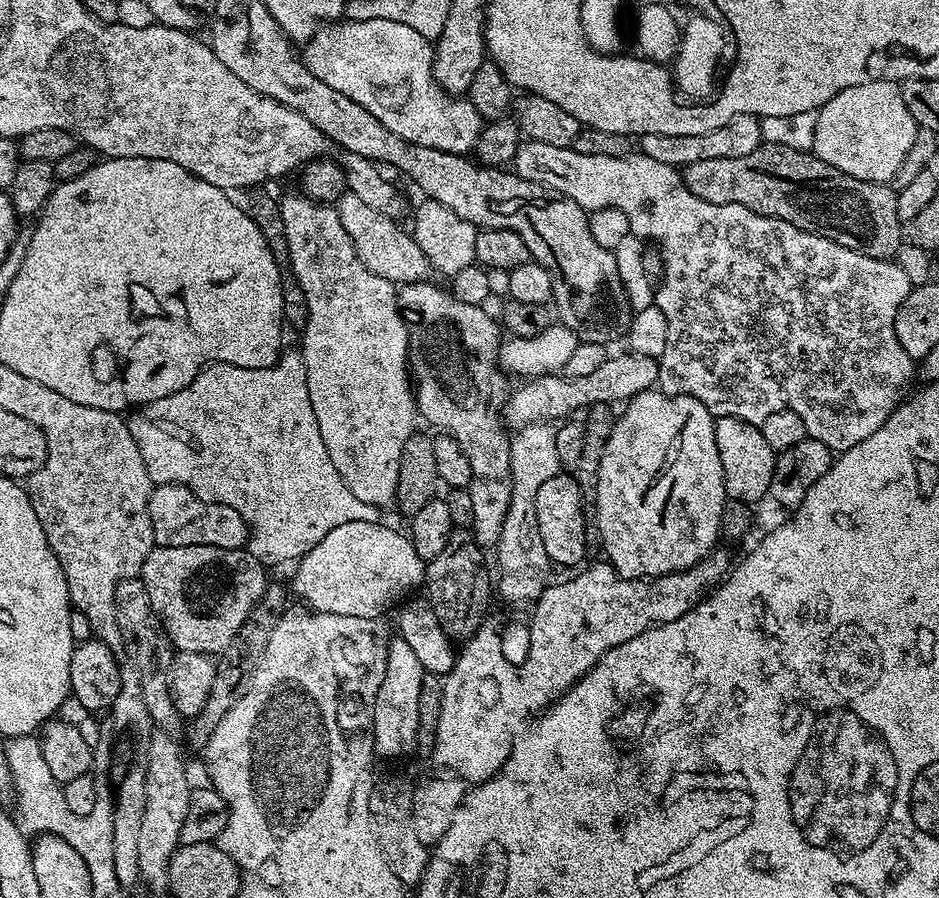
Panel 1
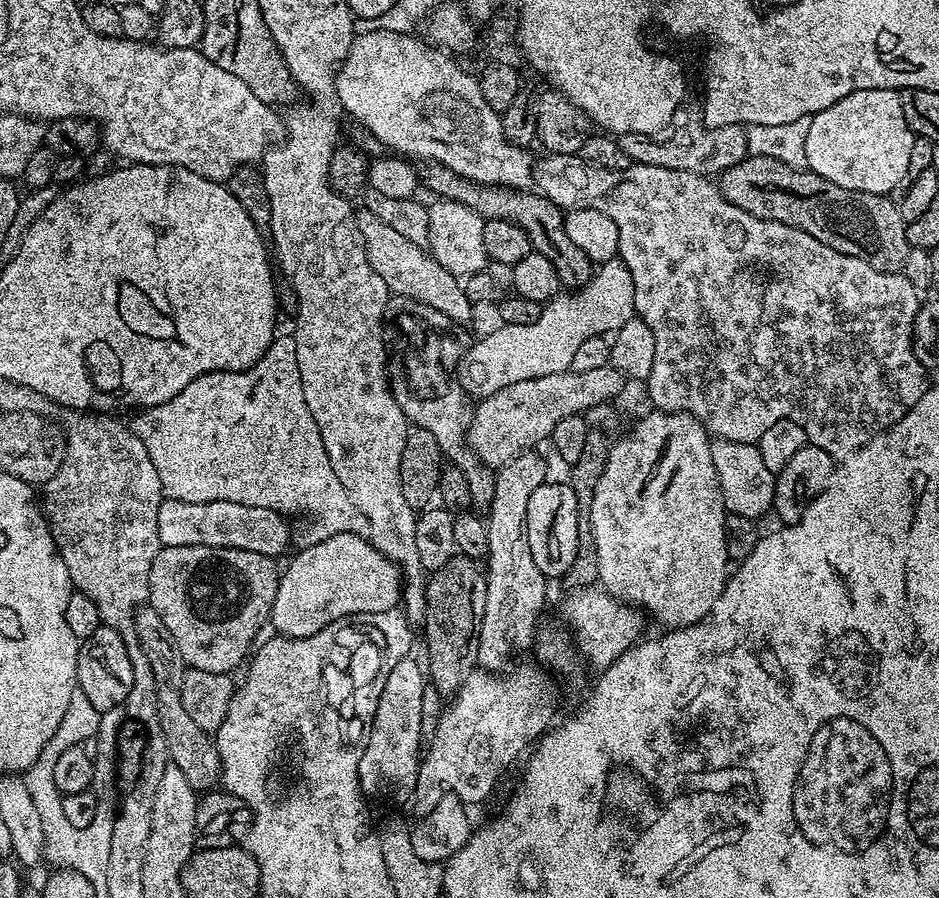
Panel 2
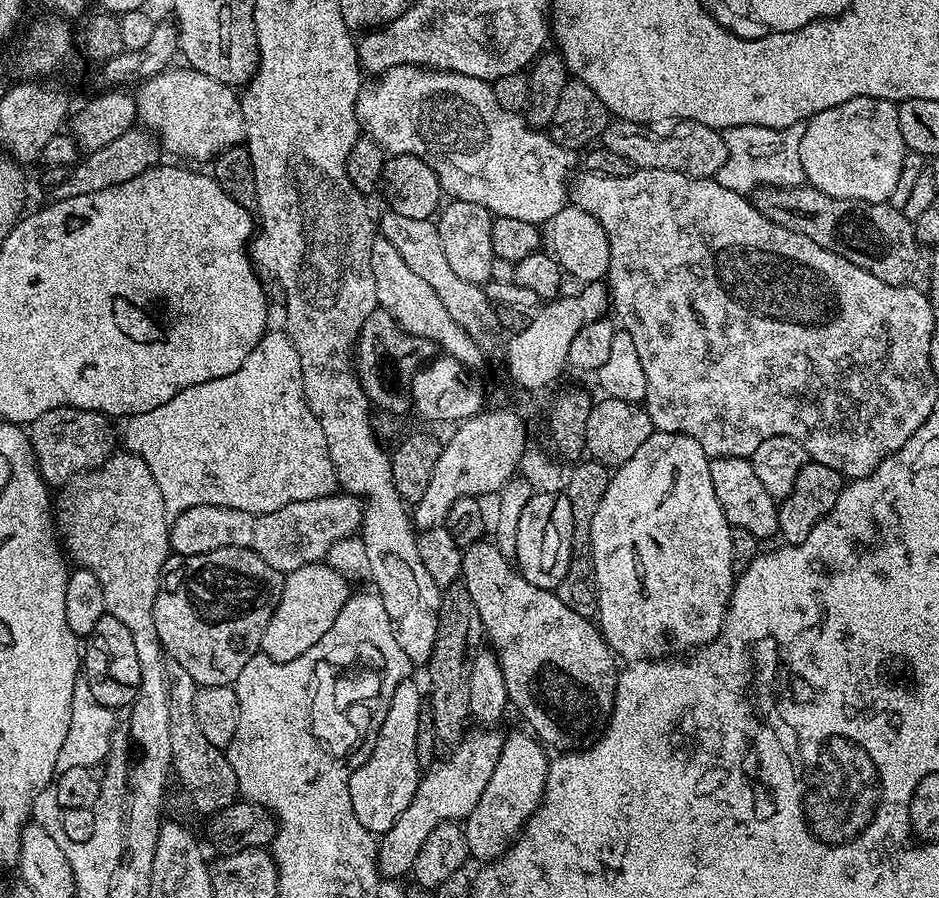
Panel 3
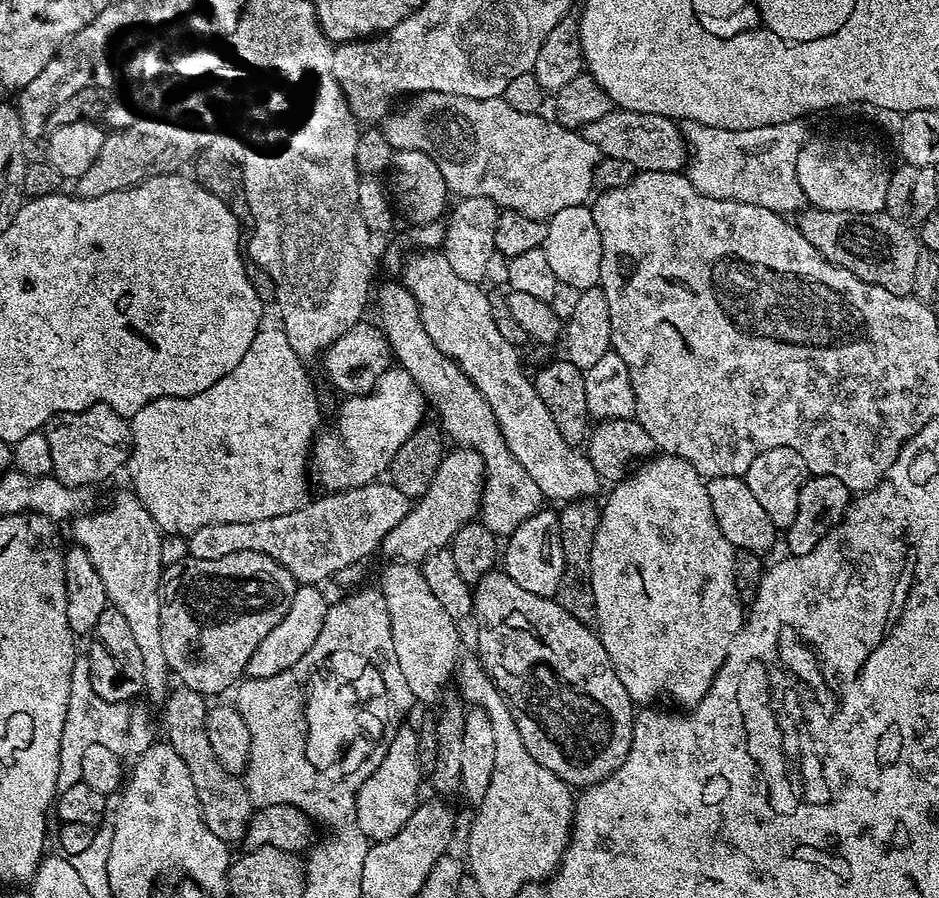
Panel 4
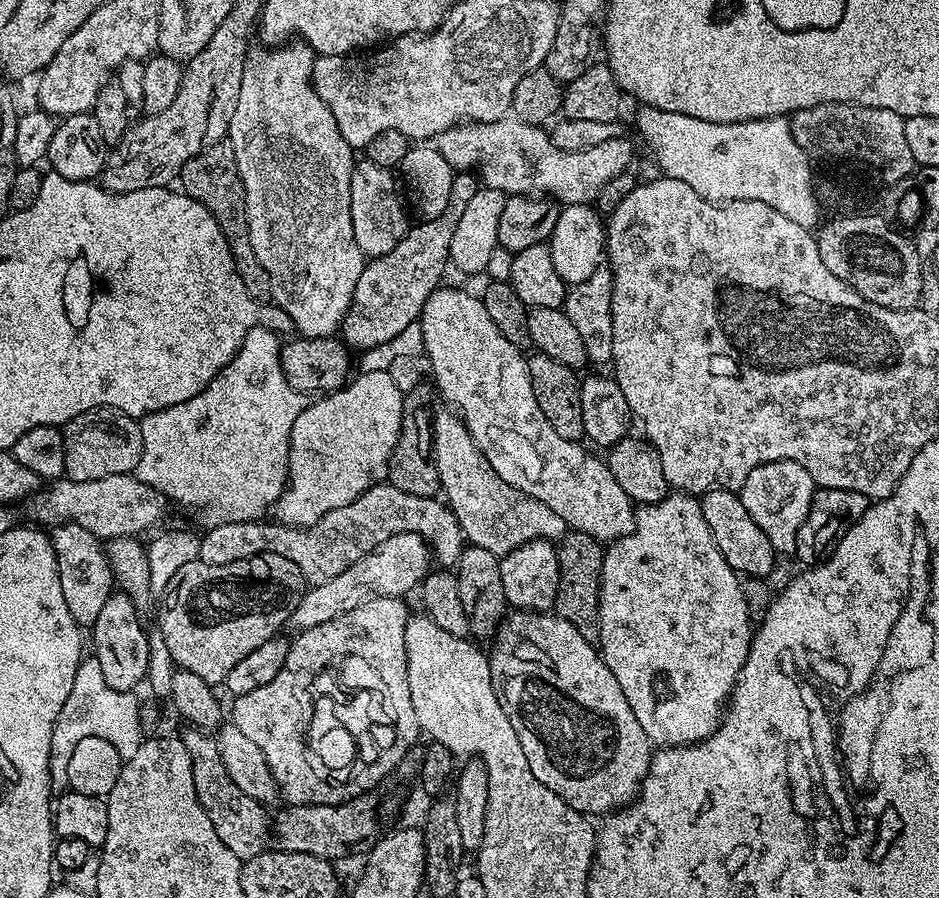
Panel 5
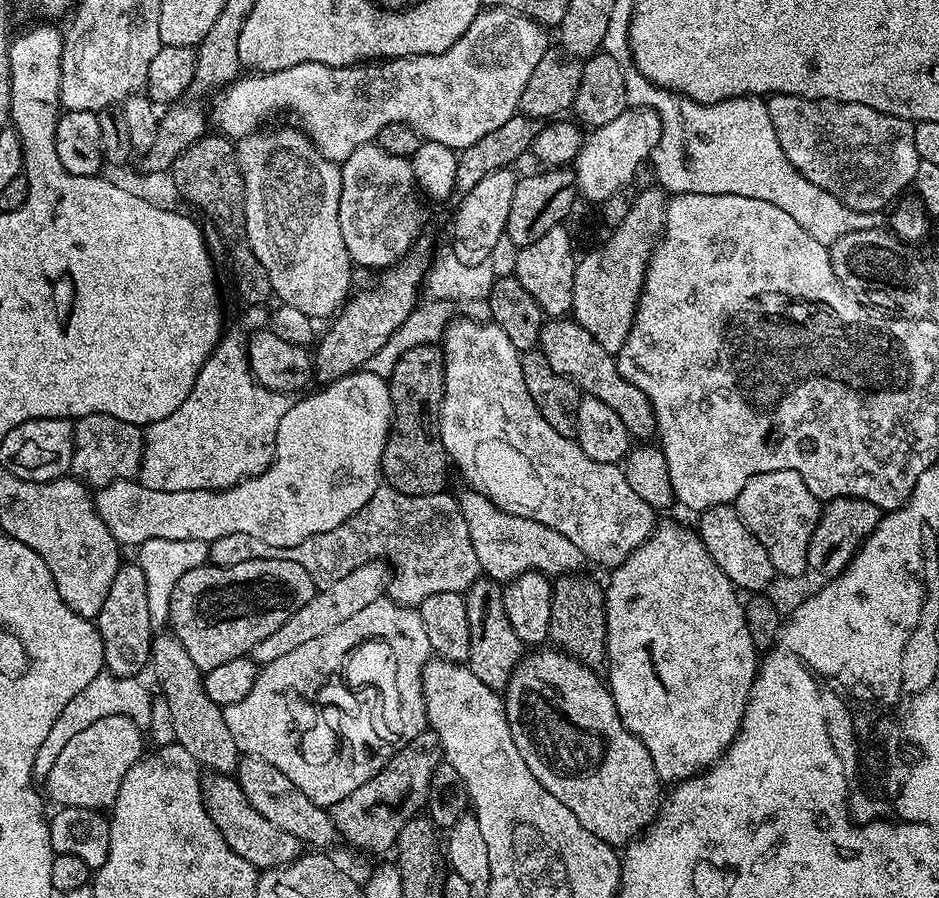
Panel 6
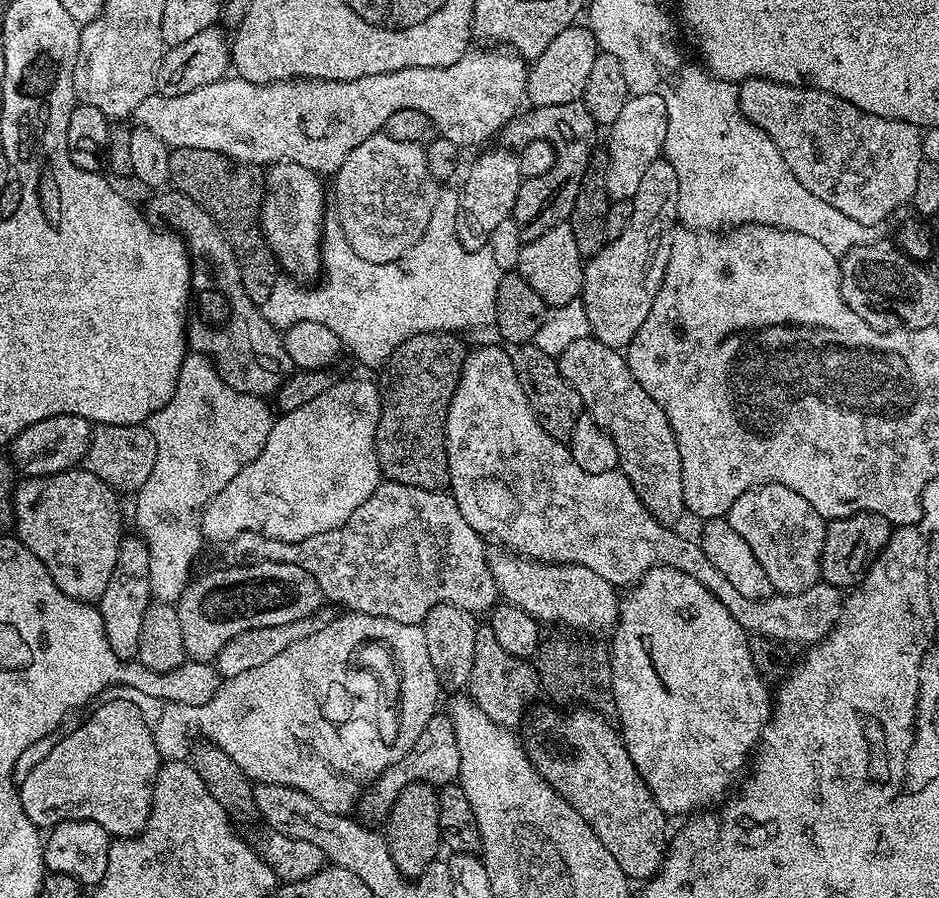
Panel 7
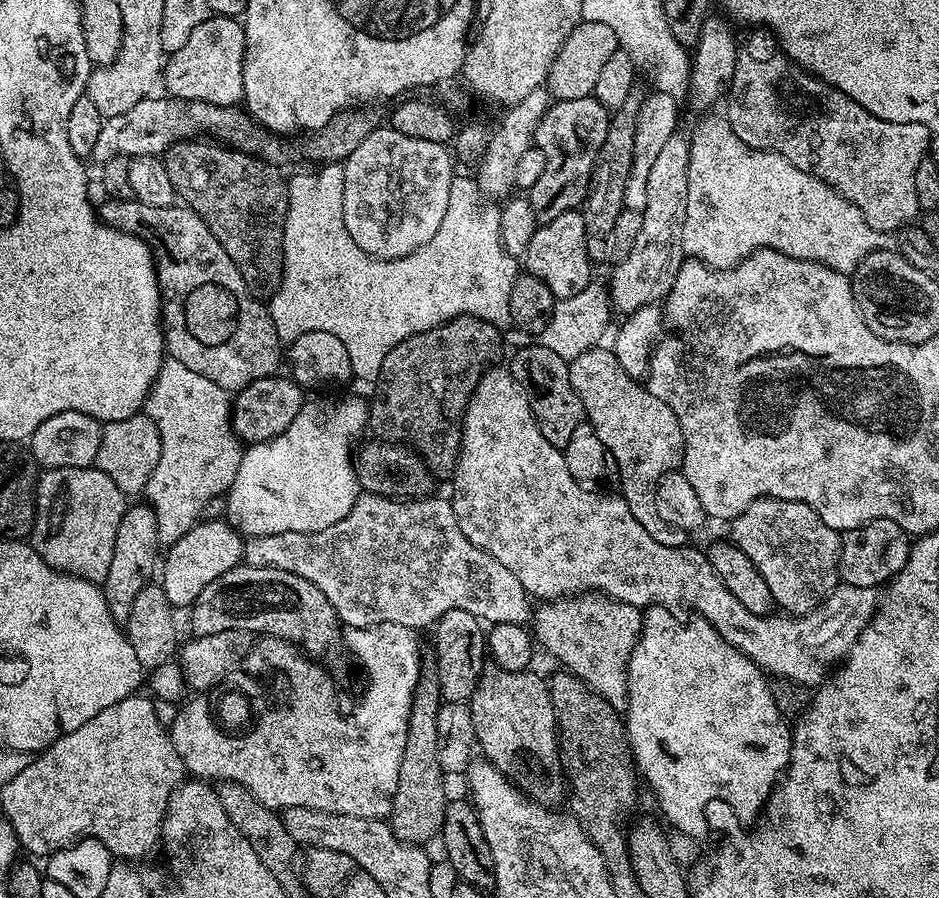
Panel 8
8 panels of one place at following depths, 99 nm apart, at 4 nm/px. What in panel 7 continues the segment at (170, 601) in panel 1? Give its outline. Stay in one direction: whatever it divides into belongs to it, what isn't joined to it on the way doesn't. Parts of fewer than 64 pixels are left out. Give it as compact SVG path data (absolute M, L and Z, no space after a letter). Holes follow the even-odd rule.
M266 562L265 564L219 567L213 572L206 573L205 576L189 579L183 594L175 605L178 622L182 622L184 650L193 660L215 661L222 646L226 646L226 642L230 642L230 638L234 638L246 630L254 630L262 626L286 626L298 618L314 615L322 607L318 582L314 582L314 578L310 578L310 574L306 574L306 570L293 564Z

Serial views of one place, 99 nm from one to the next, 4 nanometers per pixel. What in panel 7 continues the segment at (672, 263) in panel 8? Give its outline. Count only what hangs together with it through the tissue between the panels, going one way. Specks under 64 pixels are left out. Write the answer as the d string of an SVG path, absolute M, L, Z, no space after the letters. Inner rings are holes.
M663 158L650 162L638 185L638 194L632 196L630 203L632 218L628 227L618 238L608 241L597 256L587 257L584 266L582 301L591 335L617 350L627 349L634 334L638 334L638 326L646 322L670 262L670 246L680 218L678 174L674 174L674 166Z

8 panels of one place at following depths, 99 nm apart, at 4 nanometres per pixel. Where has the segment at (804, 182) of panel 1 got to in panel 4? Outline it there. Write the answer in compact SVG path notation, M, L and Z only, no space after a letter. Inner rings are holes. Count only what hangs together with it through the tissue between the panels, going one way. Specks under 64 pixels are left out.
M808 206L795 217L794 223L802 238L806 238L806 242L810 242L810 246L814 246L814 250L831 264L850 270L850 274L858 274L862 282L890 290L890 294L912 295L914 270L918 266L922 245L917 233L903 219L889 216L885 211L862 214Z

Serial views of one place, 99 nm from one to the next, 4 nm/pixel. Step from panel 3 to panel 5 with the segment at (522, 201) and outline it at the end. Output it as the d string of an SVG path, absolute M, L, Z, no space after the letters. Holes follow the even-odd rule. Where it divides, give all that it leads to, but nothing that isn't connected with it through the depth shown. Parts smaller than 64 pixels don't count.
M505 118L478 124L475 122L458 122L453 128L440 132L434 138L434 147L446 158L453 170L475 170L483 187L493 188L510 196L539 196L547 194L561 205L582 203L591 205L596 196L610 178L629 171L632 160L632 144L624 140L623 135L610 138L606 142L598 142L598 146L590 146L590 150L567 152L560 150L552 141L551 135L541 125L527 124L515 118Z

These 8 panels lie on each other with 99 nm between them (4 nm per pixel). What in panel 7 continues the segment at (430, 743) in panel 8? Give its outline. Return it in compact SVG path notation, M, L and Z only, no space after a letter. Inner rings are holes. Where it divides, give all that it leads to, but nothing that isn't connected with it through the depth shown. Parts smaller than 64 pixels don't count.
M411 784L402 790L387 814L386 839L390 858L403 876L415 878L432 865L433 860L441 855L442 843L439 828L439 798L437 789L431 784Z

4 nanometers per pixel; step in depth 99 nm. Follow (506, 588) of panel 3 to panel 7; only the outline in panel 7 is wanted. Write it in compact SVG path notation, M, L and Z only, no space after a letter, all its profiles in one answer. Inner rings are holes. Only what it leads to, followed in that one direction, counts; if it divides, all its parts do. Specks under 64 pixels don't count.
M552 706L547 707L533 707L523 725L524 751L528 753L530 762L536 767L537 774L563 800L570 802L572 809L588 823L590 830L594 830L598 842L602 842L602 846L606 846L606 850L614 854L614 862L622 866L629 881L651 880L660 871L670 847L670 831L668 832L670 820L662 810L662 806L654 802L654 794L640 777L624 744L623 736L614 727L611 719L605 718L595 710L557 710Z

